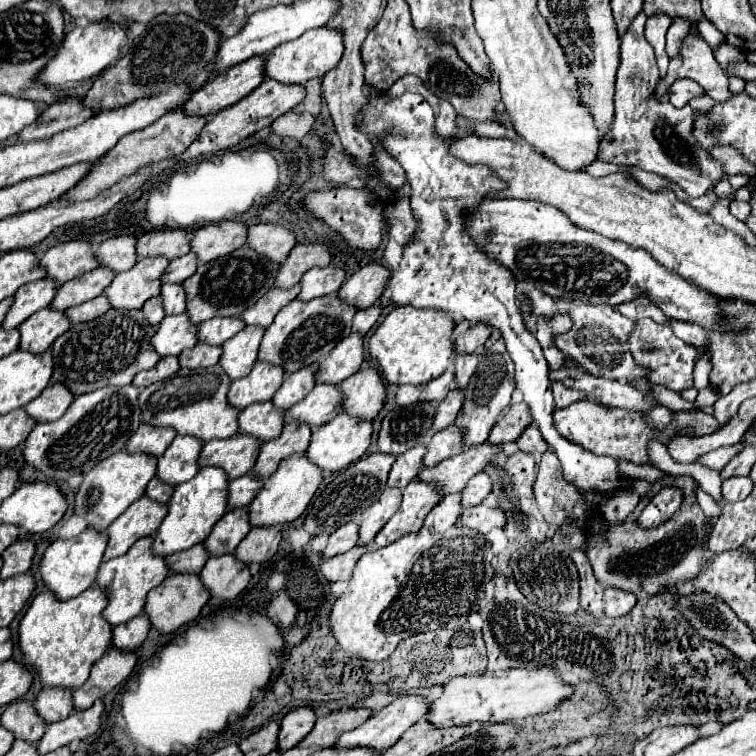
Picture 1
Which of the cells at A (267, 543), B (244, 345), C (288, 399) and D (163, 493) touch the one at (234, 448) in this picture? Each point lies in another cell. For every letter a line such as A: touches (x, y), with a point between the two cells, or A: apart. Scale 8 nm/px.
A: apart
B: apart
C: apart
D: apart

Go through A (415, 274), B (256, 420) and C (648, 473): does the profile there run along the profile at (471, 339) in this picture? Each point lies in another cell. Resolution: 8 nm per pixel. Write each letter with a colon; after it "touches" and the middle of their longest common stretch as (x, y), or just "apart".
A: touches (485, 323)
B: apart
C: apart

